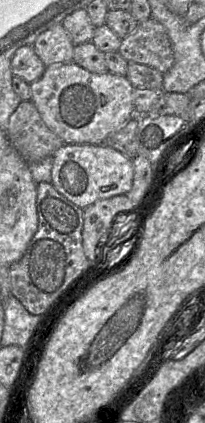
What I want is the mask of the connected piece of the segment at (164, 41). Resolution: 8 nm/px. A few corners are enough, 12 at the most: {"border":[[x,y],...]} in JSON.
{"border":[[149,18],[121,40],[127,61],[166,73],[174,54],[166,28]]}

